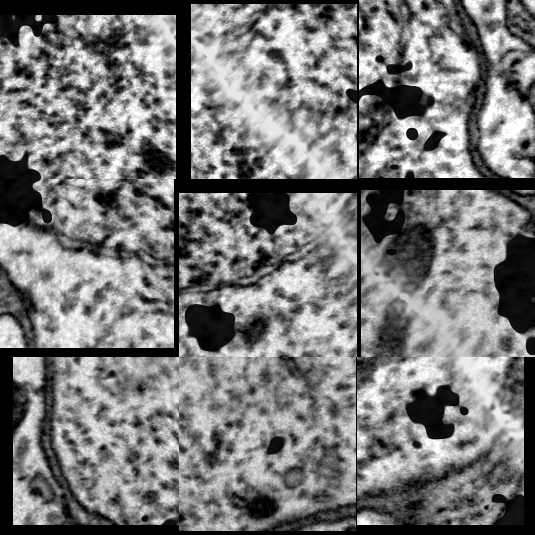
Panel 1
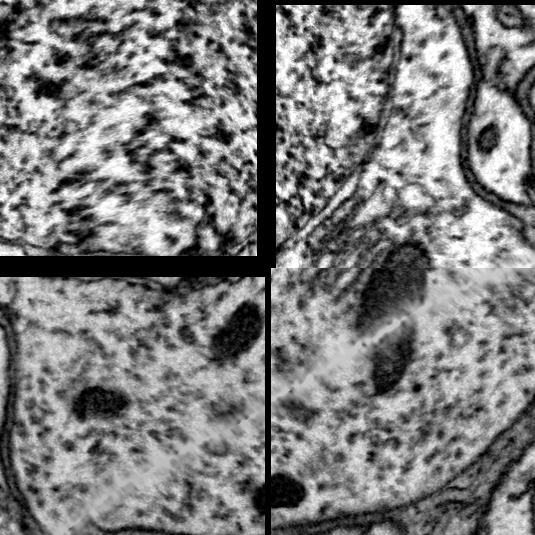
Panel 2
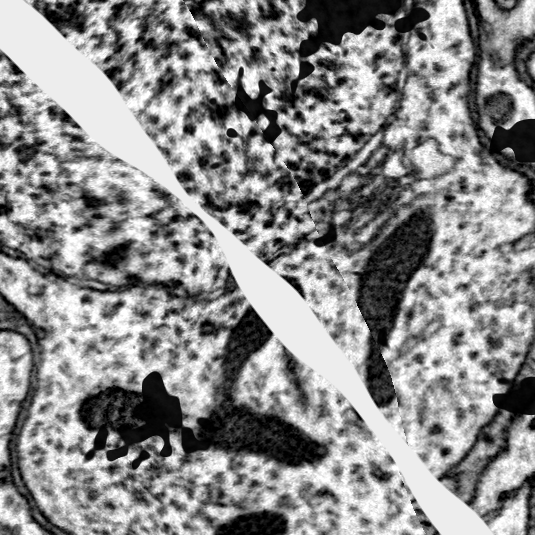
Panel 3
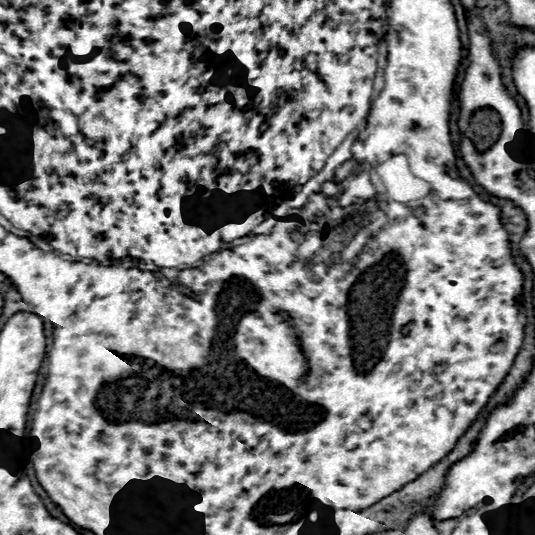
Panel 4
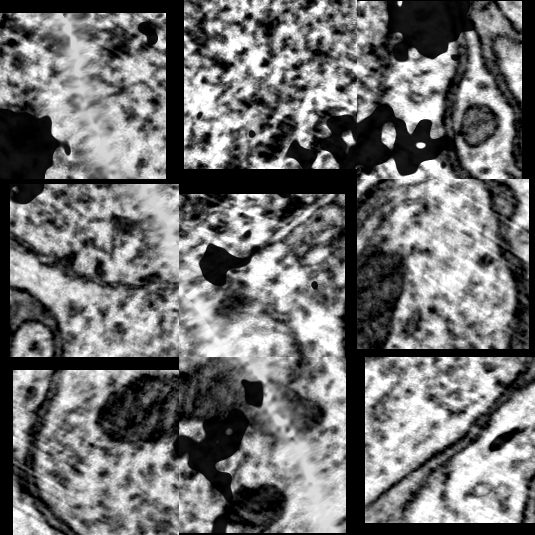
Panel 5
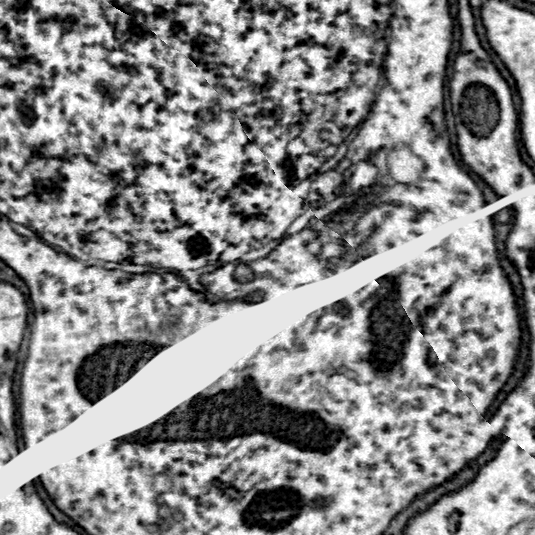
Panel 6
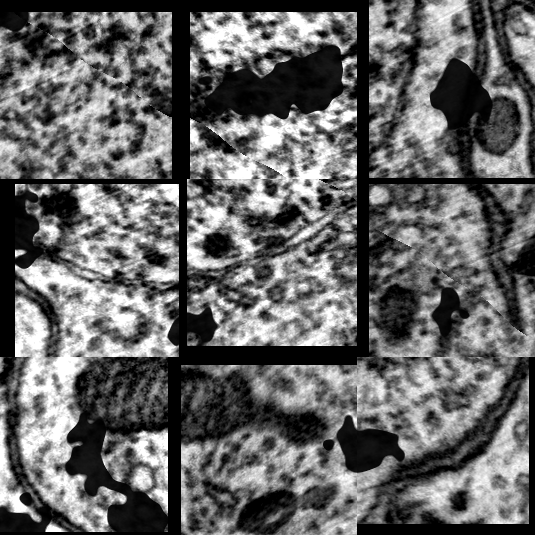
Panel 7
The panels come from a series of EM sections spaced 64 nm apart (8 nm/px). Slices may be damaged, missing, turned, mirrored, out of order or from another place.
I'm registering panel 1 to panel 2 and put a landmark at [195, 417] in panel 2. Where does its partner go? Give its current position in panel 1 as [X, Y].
[206, 408]

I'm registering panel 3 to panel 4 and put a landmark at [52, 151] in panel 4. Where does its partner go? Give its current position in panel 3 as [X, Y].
[40, 176]

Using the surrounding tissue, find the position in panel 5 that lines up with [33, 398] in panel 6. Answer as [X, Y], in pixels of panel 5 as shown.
[48, 431]

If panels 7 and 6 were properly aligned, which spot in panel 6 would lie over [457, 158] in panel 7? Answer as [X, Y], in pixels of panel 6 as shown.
[441, 143]

